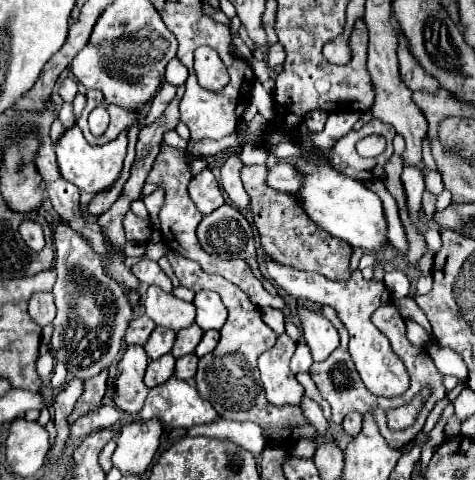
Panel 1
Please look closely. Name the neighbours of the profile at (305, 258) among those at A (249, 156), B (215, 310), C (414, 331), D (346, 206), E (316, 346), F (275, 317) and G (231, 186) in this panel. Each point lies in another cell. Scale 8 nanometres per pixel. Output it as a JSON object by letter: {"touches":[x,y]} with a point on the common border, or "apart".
{"A":{"touches":[253,165]},"B":"apart","C":"apart","D":{"touches":[317,225]},"E":"apart","F":"apart","G":{"touches":[243,186]}}

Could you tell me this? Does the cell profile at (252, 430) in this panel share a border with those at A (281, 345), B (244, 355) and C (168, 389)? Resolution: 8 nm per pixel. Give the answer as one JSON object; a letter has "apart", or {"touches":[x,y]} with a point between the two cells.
{"A":"apart","B":{"touches":[251,422]},"C":{"touches":[202,424]}}

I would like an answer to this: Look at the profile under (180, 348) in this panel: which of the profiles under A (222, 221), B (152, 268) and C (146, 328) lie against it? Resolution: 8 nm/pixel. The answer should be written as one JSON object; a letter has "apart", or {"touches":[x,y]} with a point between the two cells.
{"A":"apart","B":"apart","C":"apart"}

